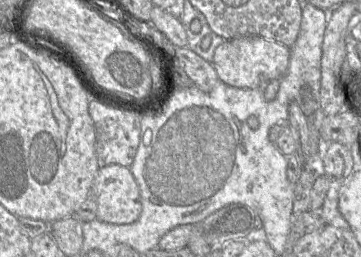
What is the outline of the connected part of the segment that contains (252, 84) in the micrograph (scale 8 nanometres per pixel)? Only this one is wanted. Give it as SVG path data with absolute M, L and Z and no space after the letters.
M244 36L225 40L213 56L212 65L219 80L236 88L262 88L272 80L285 76L290 64L291 50L283 44L260 36Z

